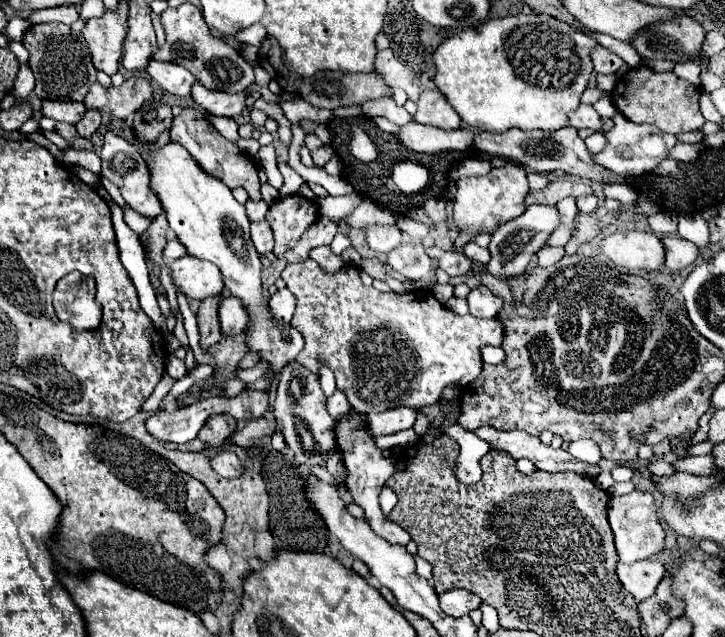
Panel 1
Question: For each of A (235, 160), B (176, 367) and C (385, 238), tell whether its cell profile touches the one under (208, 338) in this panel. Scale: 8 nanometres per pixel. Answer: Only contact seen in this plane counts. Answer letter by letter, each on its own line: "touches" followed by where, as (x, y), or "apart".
A: apart
B: apart
C: apart

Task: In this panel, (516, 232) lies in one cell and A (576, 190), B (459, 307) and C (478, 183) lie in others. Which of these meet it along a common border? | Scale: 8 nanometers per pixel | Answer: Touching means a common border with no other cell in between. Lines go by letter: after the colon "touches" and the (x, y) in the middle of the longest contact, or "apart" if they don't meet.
A: touches (541, 204)
B: apart
C: touches (507, 221)

